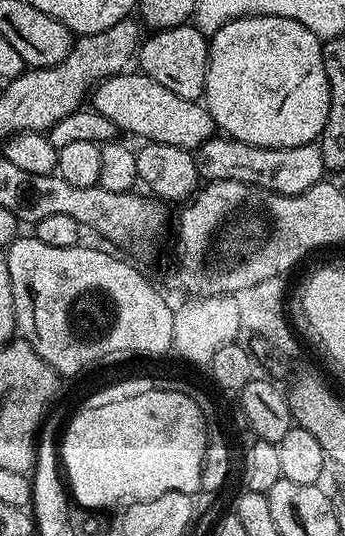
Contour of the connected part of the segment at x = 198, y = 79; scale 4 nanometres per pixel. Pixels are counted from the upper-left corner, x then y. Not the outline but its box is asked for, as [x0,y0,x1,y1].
[136,24,209,101]

